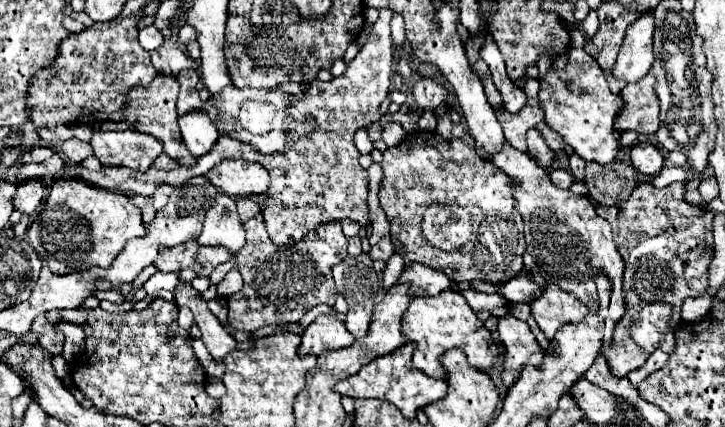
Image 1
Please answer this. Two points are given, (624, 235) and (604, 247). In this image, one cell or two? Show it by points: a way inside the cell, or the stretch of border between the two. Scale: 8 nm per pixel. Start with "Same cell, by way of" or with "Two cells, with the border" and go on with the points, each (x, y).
Two cells, with the border (596, 205), (597, 214), (612, 226), (617, 250), (624, 262), (622, 289), (623, 296), (625, 297), (626, 312), (621, 321), (617, 322), (616, 326)

